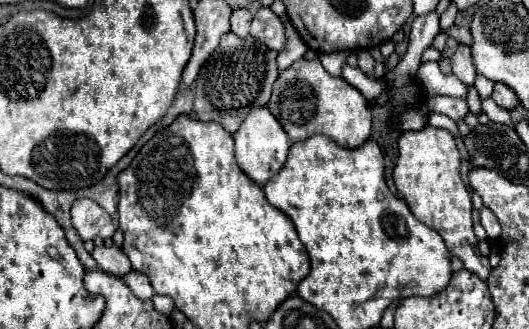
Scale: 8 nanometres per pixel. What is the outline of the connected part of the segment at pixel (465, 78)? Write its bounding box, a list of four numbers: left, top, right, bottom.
[450,44,476,86]

